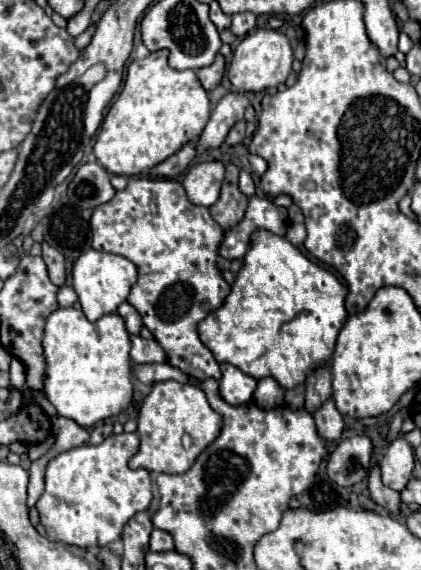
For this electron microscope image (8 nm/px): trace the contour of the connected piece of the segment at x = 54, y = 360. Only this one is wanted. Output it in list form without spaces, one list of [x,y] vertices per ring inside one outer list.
[[[58,309],[46,319],[42,345],[48,363],[44,393],[58,415],[74,419],[82,427],[92,427],[98,421],[120,415],[132,403],[130,335],[118,313],[104,315],[92,323],[80,309]]]

